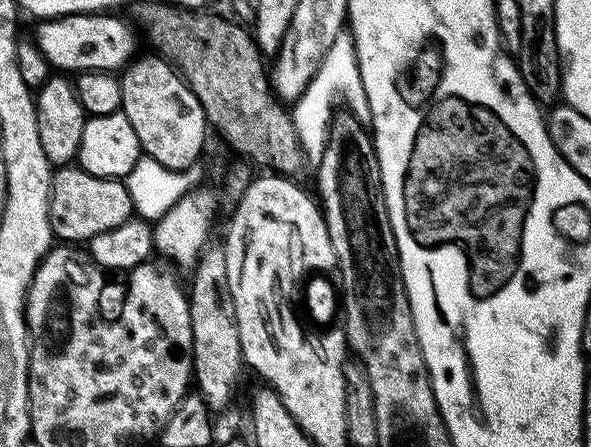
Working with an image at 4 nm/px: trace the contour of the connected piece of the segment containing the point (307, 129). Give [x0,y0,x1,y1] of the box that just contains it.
[293,31,367,159]

